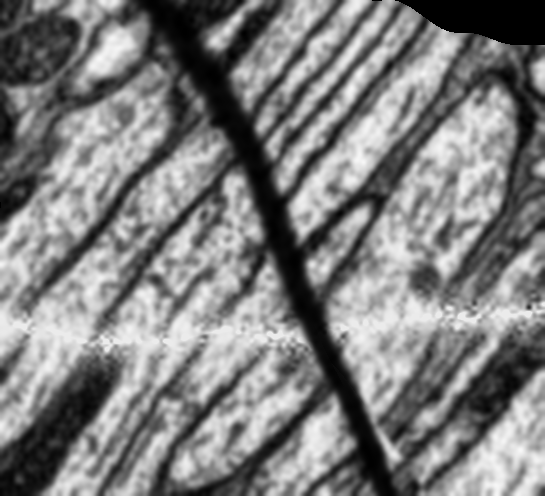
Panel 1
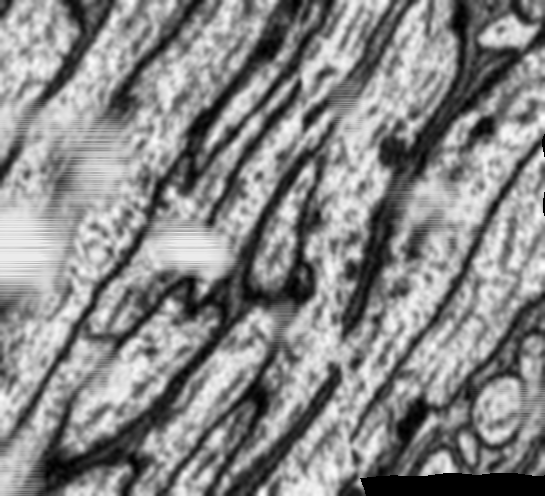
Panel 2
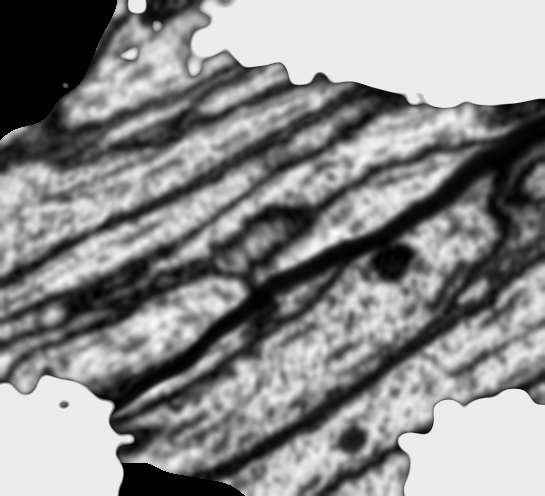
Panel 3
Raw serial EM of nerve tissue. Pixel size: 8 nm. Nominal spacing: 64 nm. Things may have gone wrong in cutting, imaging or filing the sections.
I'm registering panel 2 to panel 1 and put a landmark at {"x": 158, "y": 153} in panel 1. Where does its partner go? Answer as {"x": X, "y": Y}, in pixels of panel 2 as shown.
{"x": 50, "y": 83}

